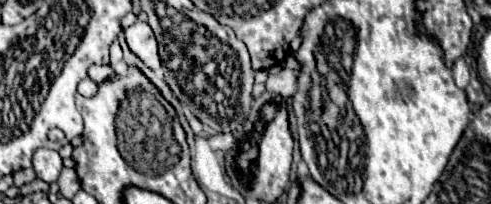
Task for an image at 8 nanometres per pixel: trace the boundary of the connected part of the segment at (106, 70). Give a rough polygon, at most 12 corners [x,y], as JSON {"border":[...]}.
{"border":[[91,66],[87,70],[93,82],[103,82],[113,74],[111,66]]}

